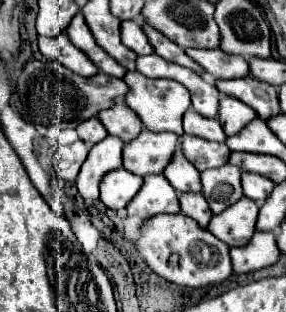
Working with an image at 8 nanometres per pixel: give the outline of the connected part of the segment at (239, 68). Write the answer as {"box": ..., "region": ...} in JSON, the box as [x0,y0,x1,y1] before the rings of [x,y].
{"box":[187,48,249,80],"region":[[[187,48],[187,56],[191,56],[197,64],[201,64],[209,74],[213,74],[217,80],[223,78],[243,78],[249,74],[249,64],[241,56],[225,54],[223,50],[197,50]]]}

